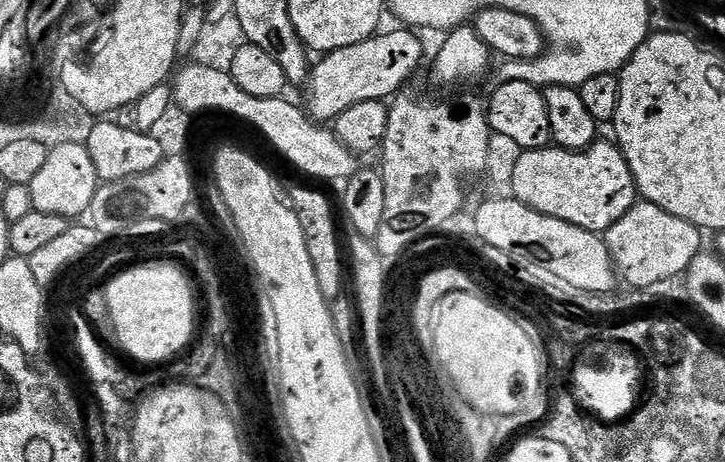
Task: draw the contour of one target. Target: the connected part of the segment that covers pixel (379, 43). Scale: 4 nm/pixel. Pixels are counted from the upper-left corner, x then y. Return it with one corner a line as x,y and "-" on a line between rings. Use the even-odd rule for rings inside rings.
403,26
397,32
384,32
354,46
339,48
315,61
309,71
306,91
308,91
307,111
313,121
335,121
342,110
358,106
358,102
371,100
387,101
401,91
399,89
416,72
416,67
424,60
424,44
415,31

